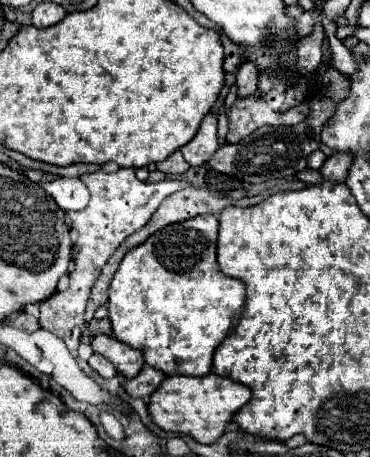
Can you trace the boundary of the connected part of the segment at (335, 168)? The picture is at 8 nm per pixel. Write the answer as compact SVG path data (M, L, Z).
M332 154L332 156L328 156L326 162L320 168L322 178L330 180L330 182L344 182L346 174L348 174L348 168L350 168L350 162L352 162L350 158L352 158L350 154Z

